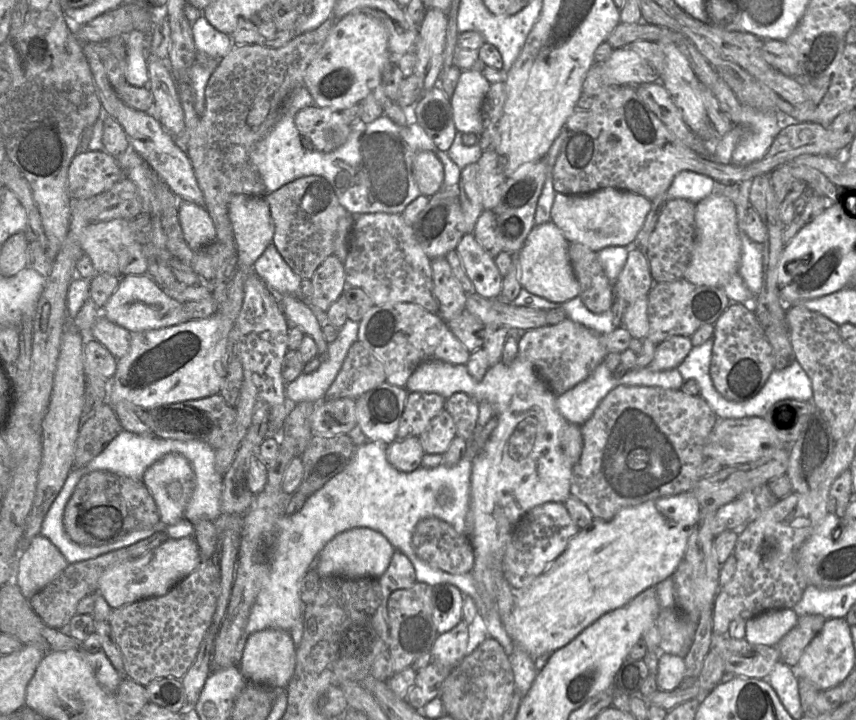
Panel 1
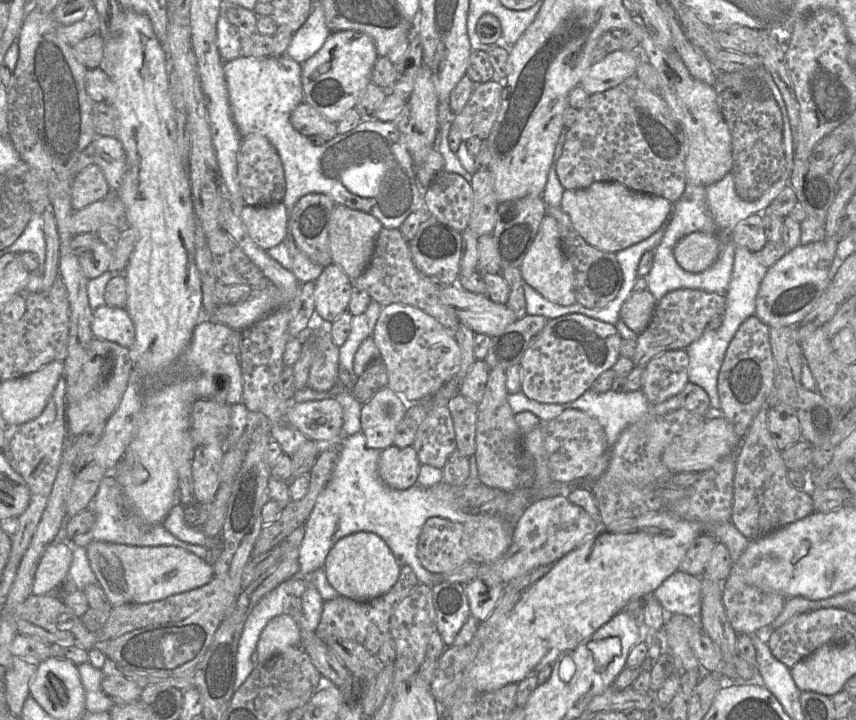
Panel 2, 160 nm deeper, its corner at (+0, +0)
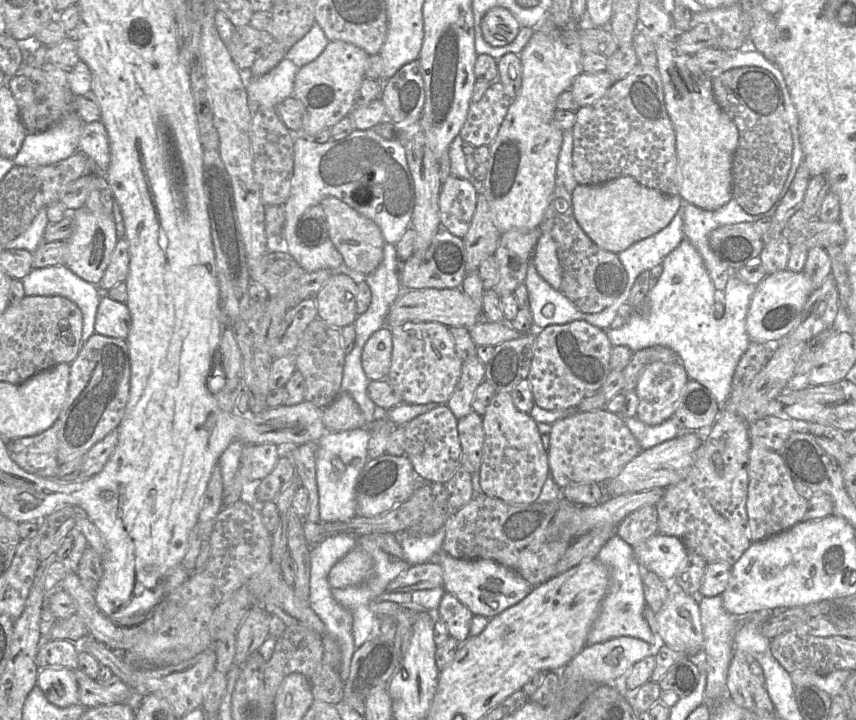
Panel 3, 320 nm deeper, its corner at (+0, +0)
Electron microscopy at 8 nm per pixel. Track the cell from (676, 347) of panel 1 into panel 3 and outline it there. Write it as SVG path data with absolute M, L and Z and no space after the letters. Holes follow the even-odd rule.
M680 361L649 363L642 371L636 387L638 419L655 426L674 417L688 381L689 377Z

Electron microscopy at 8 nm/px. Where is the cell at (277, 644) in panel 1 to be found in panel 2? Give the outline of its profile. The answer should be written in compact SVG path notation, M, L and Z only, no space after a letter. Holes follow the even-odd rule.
M290 614L272 618L259 637L256 646L257 663L263 663L286 647L301 646L299 627Z

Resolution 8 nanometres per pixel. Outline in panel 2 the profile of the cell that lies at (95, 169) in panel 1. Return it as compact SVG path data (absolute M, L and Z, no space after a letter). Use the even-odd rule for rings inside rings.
M93 163L73 180L71 203L74 211L78 211L94 202L105 198L111 191L101 168Z

